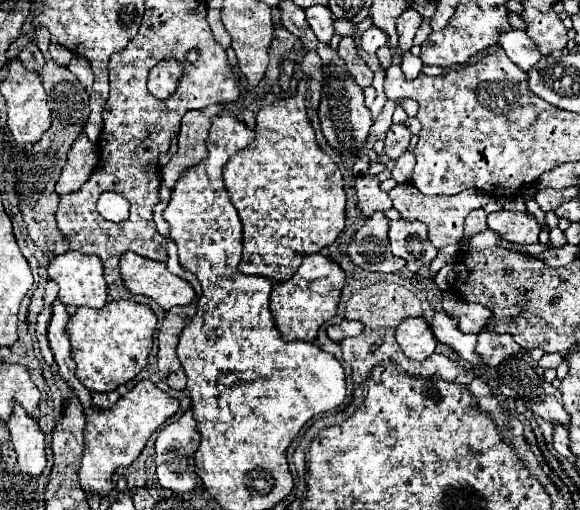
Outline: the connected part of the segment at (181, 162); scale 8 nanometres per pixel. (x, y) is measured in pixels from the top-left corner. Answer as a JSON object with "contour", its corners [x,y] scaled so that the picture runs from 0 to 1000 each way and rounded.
{"contour":[[[384,204],[357,208],[350,216],[333,216],[322,220],[312,235],[312,259],[309,259],[309,294],[305,302],[291,314],[291,322],[278,333],[281,337],[281,357],[288,369],[298,369],[309,345],[333,322],[343,322],[350,306],[357,306],[353,275],[357,259],[364,247],[364,231],[384,220]]]}

